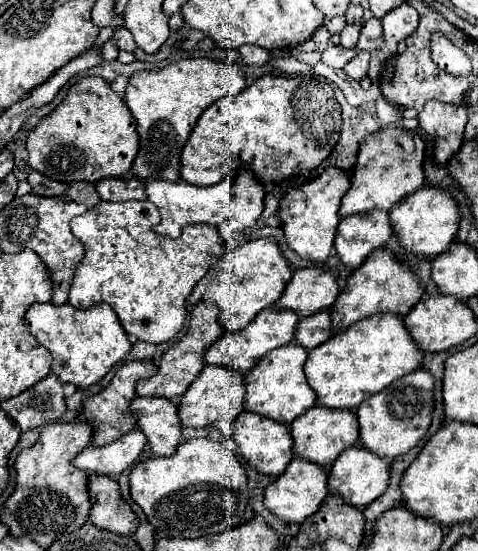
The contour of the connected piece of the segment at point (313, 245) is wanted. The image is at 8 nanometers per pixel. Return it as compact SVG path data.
M327 167L323 173L319 173L315 179L305 181L301 185L291 187L285 197L279 201L279 219L281 229L285 233L287 245L303 259L321 263L333 253L333 239L335 239L335 225L339 219L339 201L343 193L347 191L349 175L341 169Z

